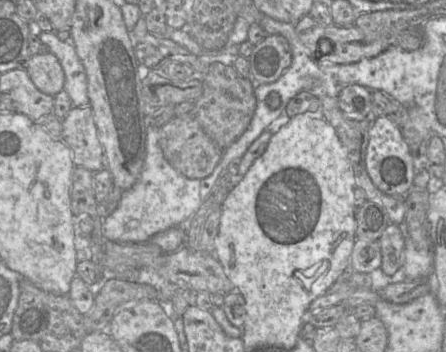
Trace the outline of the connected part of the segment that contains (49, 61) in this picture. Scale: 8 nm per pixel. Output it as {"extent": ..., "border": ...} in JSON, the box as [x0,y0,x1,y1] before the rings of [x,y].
{"extent":[26,52,64,96],"border":[[[51,52],[31,56],[26,71],[36,88],[44,94],[55,96],[64,88],[63,68]]]}

